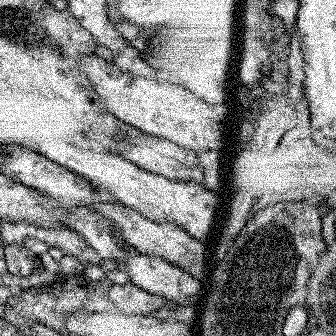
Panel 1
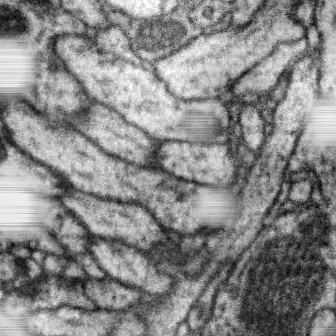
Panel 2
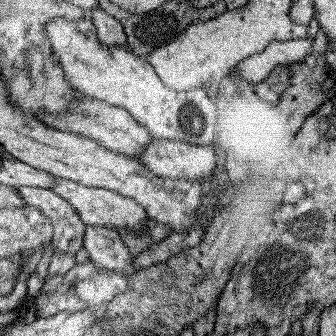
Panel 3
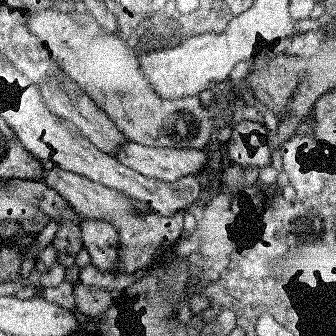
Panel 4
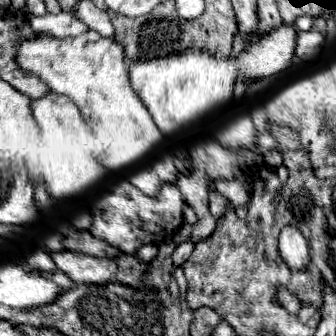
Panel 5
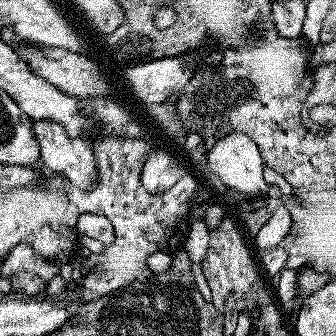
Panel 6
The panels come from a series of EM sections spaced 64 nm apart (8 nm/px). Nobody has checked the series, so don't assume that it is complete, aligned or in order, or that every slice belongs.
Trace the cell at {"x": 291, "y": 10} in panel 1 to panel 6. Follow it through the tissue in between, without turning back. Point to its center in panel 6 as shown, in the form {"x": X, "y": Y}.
{"x": 289, "y": 15}

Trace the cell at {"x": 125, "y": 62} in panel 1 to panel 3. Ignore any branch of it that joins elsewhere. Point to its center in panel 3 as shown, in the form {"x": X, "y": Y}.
{"x": 109, "y": 30}

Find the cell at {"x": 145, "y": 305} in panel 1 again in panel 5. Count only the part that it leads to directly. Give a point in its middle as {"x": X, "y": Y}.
{"x": 78, "y": 268}

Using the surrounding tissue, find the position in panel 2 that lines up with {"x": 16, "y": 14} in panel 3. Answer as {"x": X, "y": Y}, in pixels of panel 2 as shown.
{"x": 11, "y": 28}

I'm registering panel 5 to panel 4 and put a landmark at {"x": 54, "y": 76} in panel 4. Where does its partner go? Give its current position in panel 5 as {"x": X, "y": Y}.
{"x": 56, "y": 103}

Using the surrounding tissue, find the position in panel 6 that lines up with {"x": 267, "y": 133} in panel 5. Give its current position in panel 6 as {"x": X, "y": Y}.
{"x": 269, "y": 170}

